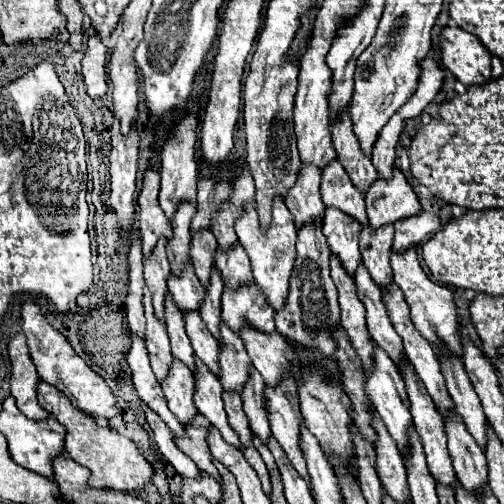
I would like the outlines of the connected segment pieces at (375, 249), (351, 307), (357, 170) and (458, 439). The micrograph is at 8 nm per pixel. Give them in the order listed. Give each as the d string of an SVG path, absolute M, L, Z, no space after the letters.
M364 227L360 233L362 261L368 267L378 287L384 287L384 283L392 279L392 267L390 267L392 239L394 239L394 227L380 227L380 231L376 231L374 227Z
M330 255L330 275L334 279L334 285L338 289L338 301L340 301L340 325L348 333L348 339L352 347L356 349L358 357L362 359L364 369L372 367L372 341L366 327L366 309L356 297L354 279L340 267L340 259L336 255Z
M348 107L340 111L340 119L336 119L332 125L332 141L346 173L354 185L366 193L366 189L378 179L378 173L372 165L372 157L360 151L360 141L352 131L352 119L348 119Z
M456 411L442 413L442 421L448 437L448 453L460 483L470 491L480 491L480 487L488 481L484 451L468 433L462 417Z

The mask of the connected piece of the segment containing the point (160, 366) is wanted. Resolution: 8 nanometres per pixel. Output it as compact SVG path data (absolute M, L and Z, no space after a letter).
M144 287L144 315L146 315L146 347L150 355L150 365L158 381L162 381L168 375L170 363L172 363L172 353L170 353L170 341L164 323L156 319L152 301L150 301L150 291Z

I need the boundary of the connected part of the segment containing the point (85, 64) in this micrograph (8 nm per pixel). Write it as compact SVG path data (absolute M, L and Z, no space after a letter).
M90 37L88 49L82 59L82 73L84 73L84 83L88 89L90 97L104 97L108 91L108 49L102 45L100 37Z

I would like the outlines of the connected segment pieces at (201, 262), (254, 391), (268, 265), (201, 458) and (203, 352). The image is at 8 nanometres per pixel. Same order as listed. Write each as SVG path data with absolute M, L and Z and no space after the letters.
M200 231L200 235L192 235L192 265L204 287L210 281L210 267L214 263L216 247L218 243L212 231Z
M250 365L250 379L244 383L244 391L242 391L244 413L250 421L252 431L260 437L262 443L266 443L272 433L270 433L268 415L266 415L266 409L264 409L262 389L264 389L264 379L260 379L260 373Z
M282 197L274 199L272 221L270 221L266 231L260 227L258 213L254 211L252 205L248 205L246 211L236 219L234 229L236 229L240 245L246 249L246 253L250 257L254 281L260 285L262 293L268 297L268 303L274 309L282 309L284 303L286 303L288 281L290 281L290 273L292 273L292 267L294 267L294 259L296 259L296 247L294 247L296 245L296 227L292 223L292 215L290 215L288 207L284 205L284 199Z
M196 415L196 419L192 419L192 427L184 427L184 435L176 437L174 435L174 443L176 447L180 447L180 451L184 451L202 471L206 471L208 475L212 475L216 481L220 481L220 475L212 463L210 457L210 449L206 443L206 435L208 435L208 419L204 419L204 415Z
M188 311L188 315L184 315L184 321L186 321L186 333L192 341L194 353L204 361L204 365L214 375L218 375L218 355L220 355L218 341L212 335L208 335L208 329L204 327L204 321L200 319L198 311Z

